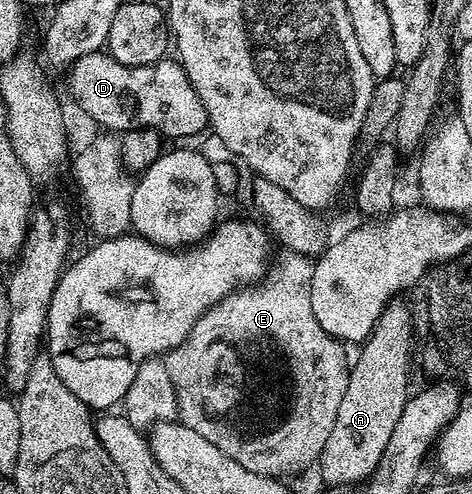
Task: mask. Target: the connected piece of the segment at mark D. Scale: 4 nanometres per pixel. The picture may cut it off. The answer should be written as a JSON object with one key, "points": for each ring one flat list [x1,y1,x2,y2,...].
{"points":[[107,51,82,55,67,70,68,89,76,100,76,105,92,121,101,125,101,130,127,131,129,129,155,129,157,133,168,137,196,137,203,129,209,128,208,112,198,99,198,91,190,83,183,65,176,59,155,61,153,65,123,65,112,58]]}

